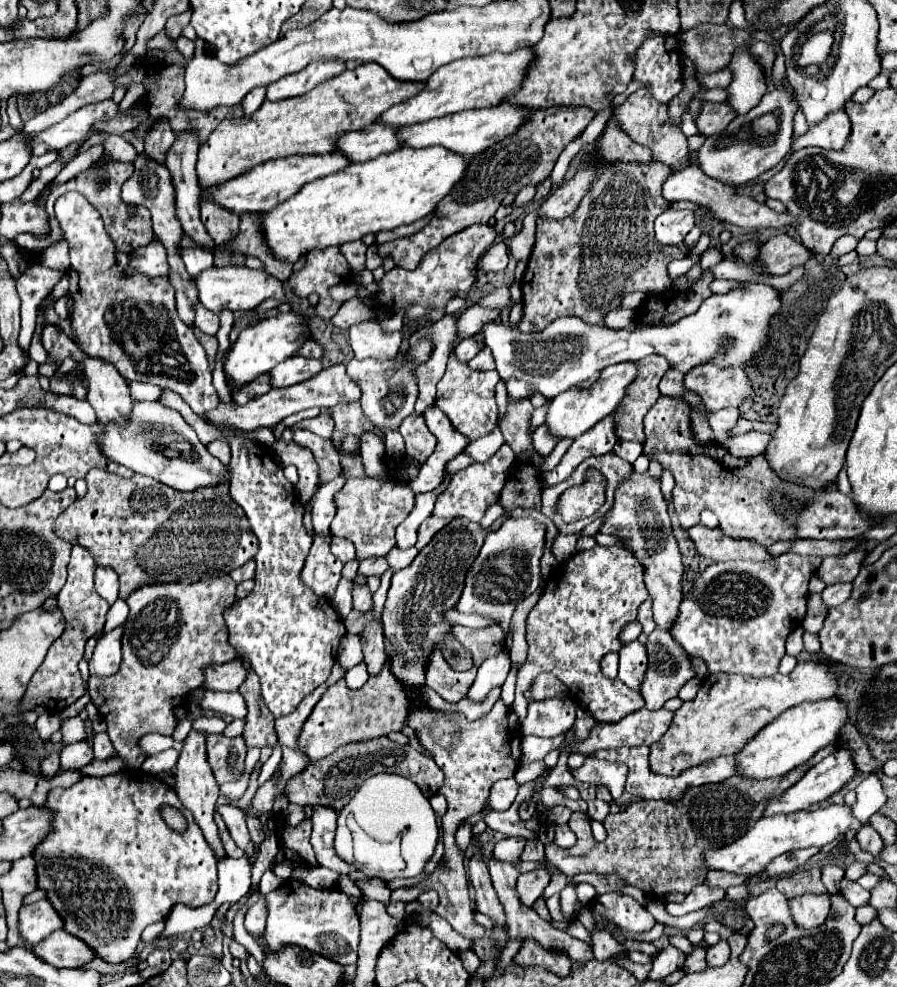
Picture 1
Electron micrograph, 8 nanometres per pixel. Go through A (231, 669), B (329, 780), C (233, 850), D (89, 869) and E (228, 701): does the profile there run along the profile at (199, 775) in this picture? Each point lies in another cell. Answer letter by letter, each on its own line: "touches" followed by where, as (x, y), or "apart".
A: apart
B: apart
C: touches (221, 839)
D: touches (196, 823)
E: apart

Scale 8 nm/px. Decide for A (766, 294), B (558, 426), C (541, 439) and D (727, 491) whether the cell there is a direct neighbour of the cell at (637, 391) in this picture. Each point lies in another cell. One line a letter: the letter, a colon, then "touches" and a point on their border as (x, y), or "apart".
A: touches (655, 356)
B: touches (627, 386)
C: apart
D: touches (644, 416)

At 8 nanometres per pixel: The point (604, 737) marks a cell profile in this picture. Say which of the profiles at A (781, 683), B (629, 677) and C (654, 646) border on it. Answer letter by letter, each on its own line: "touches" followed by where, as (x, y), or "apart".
A: touches (664, 732)
B: apart
C: touches (651, 709)

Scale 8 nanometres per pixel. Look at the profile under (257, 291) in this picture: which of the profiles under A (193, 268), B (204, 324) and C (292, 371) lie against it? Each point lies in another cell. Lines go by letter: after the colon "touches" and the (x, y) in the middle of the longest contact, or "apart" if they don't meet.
A: touches (203, 271)
B: touches (207, 308)
C: apart

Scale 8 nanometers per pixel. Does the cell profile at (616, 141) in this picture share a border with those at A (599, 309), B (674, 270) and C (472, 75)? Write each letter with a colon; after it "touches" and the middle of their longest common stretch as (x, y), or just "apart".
A: touches (617, 161)
B: apart
C: apart

